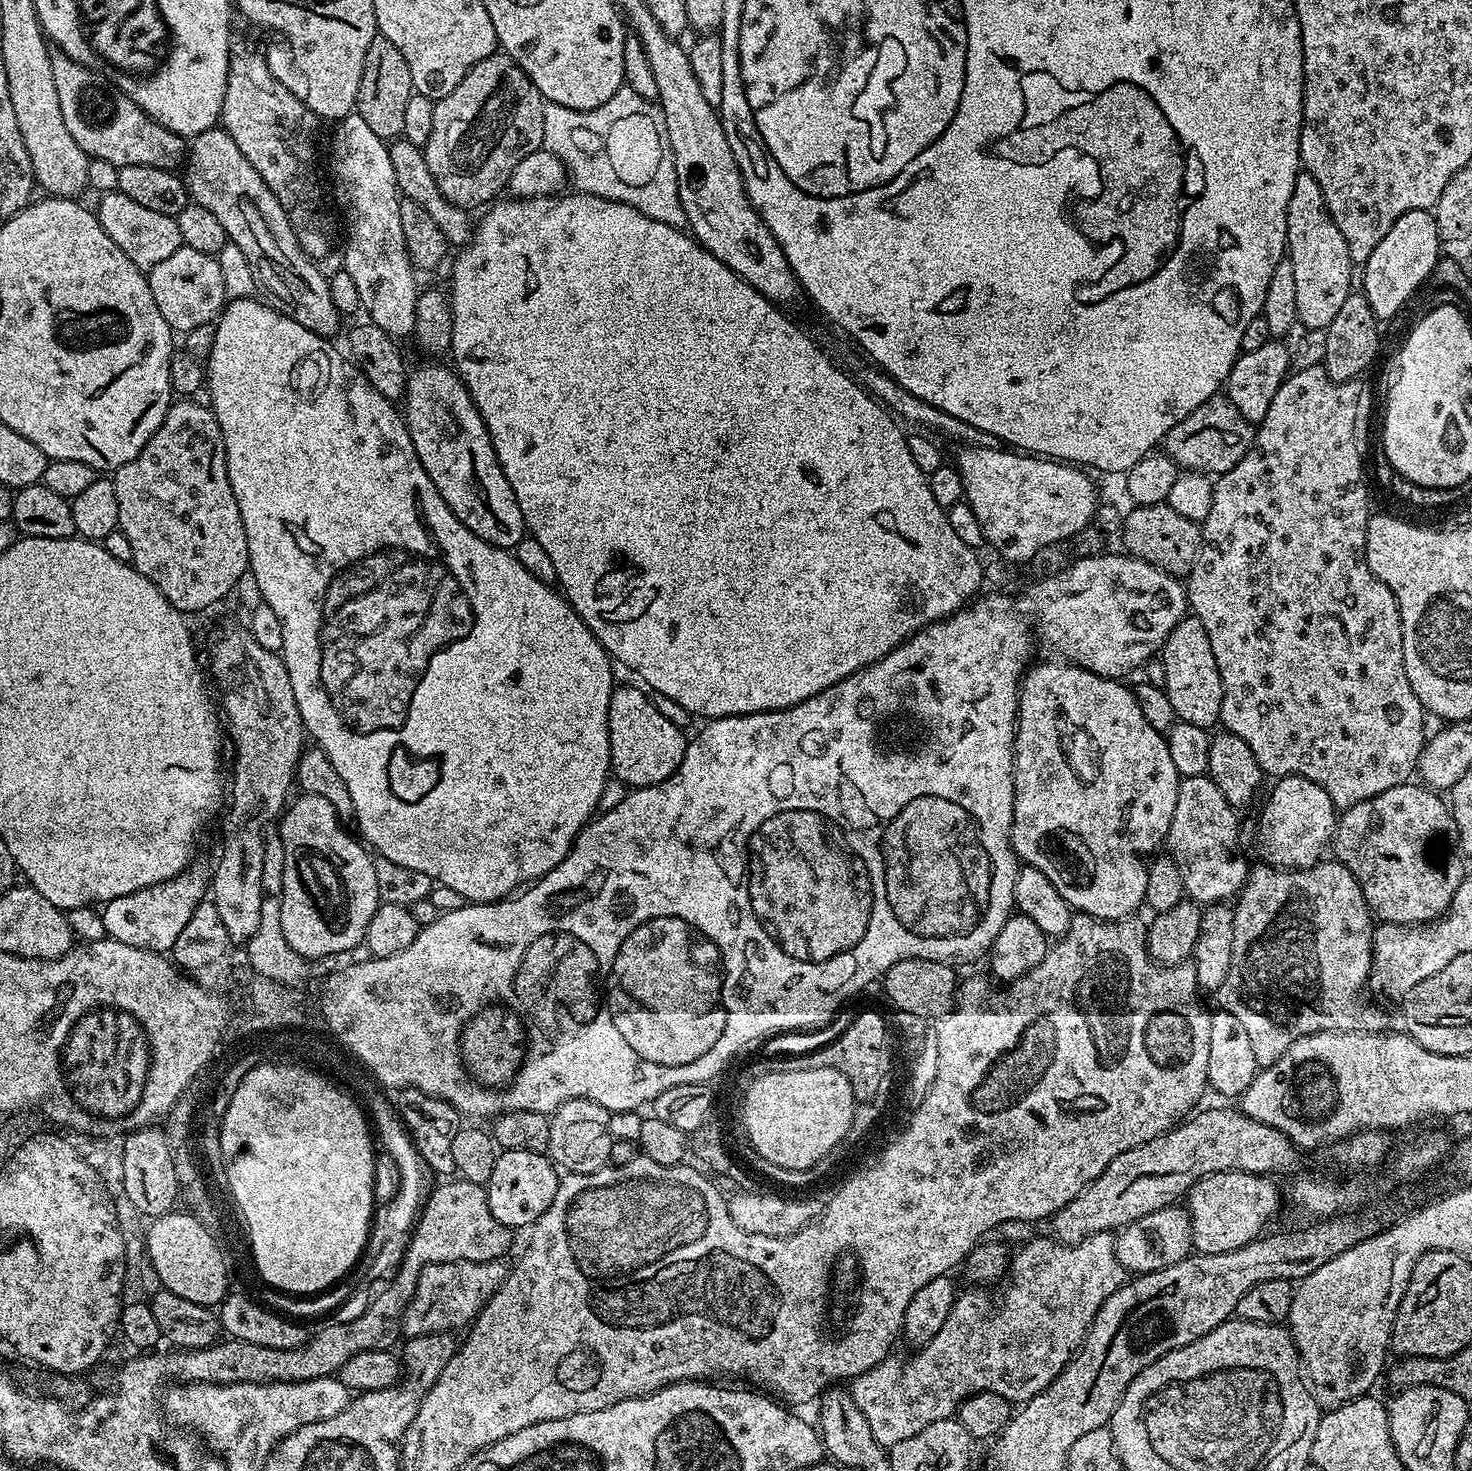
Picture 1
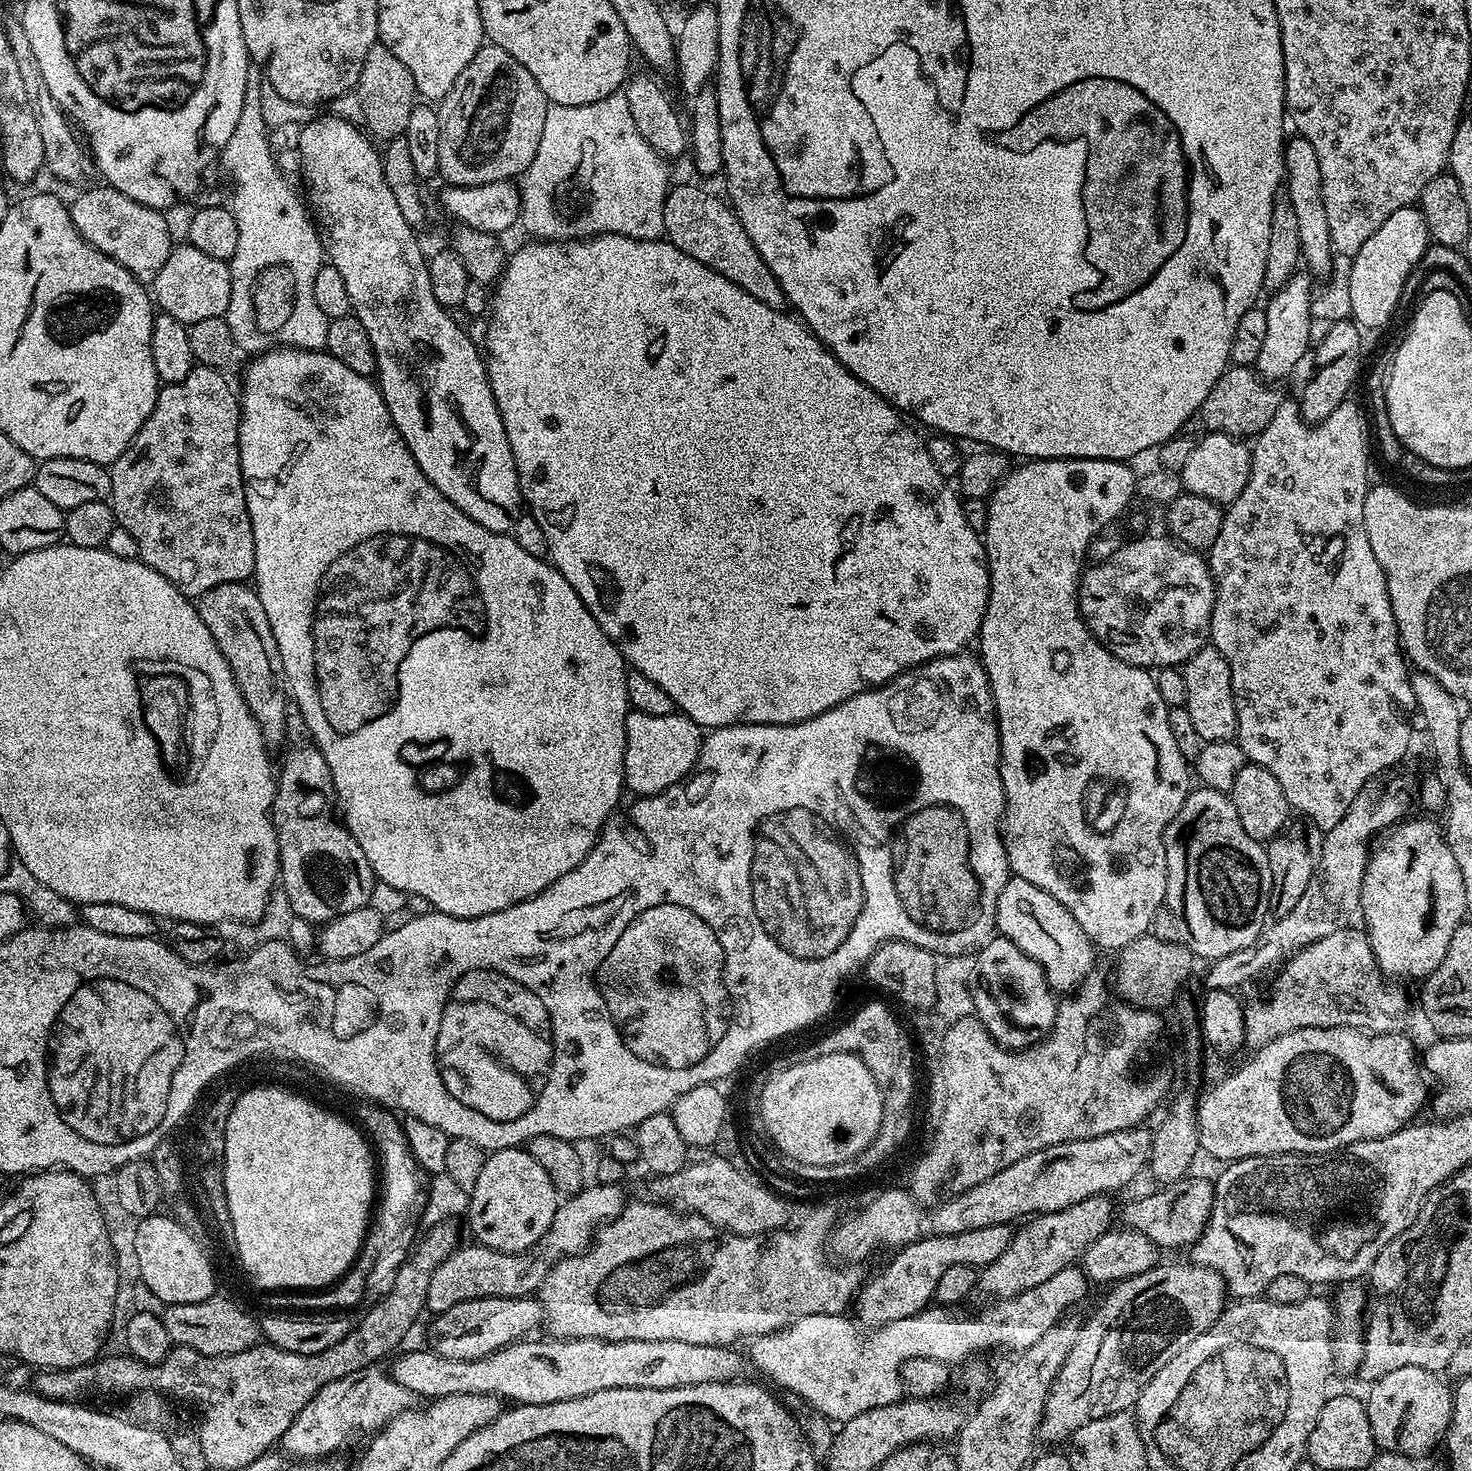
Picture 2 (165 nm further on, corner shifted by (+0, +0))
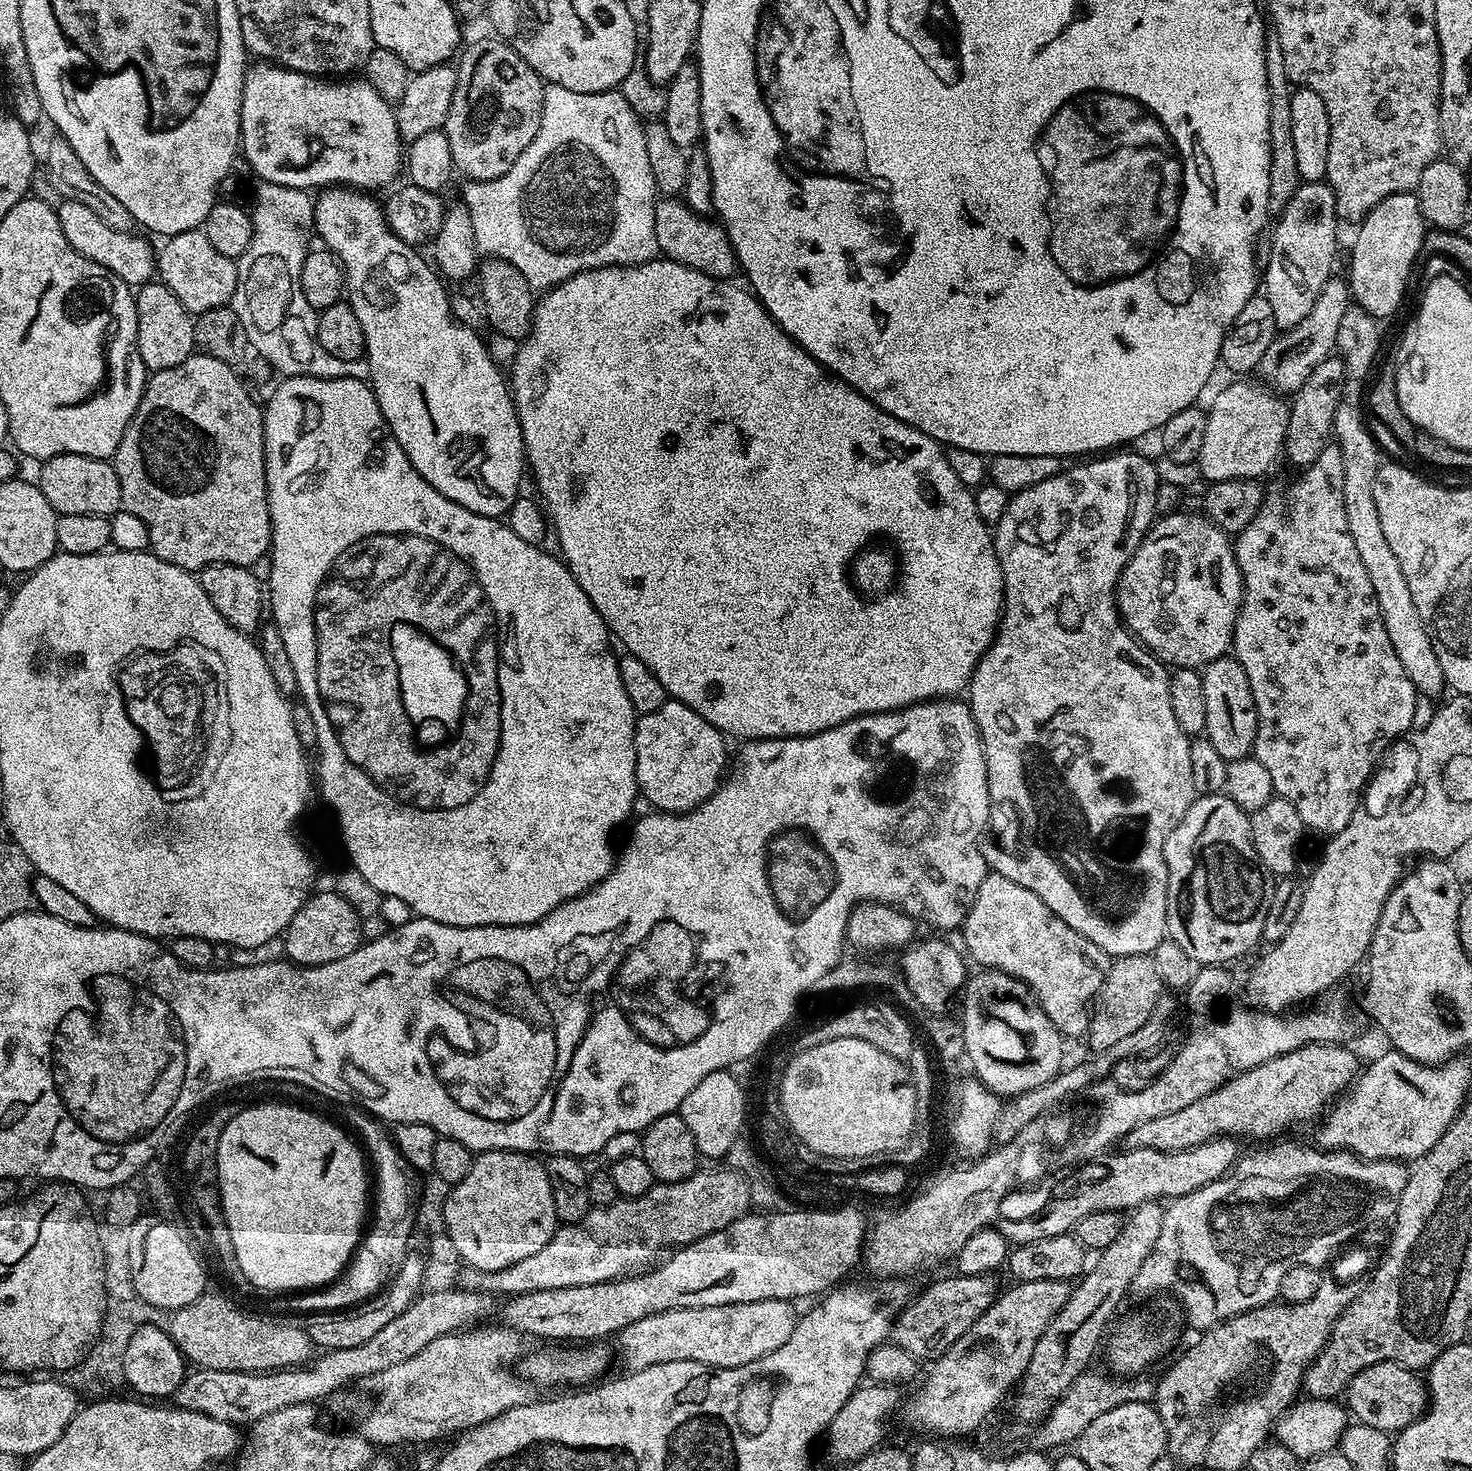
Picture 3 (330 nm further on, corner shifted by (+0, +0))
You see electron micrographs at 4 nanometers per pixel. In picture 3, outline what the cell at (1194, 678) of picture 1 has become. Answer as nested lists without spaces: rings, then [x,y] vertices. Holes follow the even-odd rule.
[[[1225,654],[1202,669],[1202,691],[1206,697],[1206,726],[1203,735],[1214,742],[1214,750],[1226,761],[1249,755],[1254,746],[1258,718],[1254,706],[1254,694],[1250,690],[1250,678],[1236,660],[1235,655]]]

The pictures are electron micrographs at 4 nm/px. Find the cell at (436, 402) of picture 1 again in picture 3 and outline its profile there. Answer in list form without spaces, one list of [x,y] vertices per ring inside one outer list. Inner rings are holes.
[[[333,186],[325,188],[315,197],[312,209],[312,224],[316,232],[321,236],[323,247],[340,259],[340,265],[344,267],[344,282],[346,285],[346,300],[352,305],[354,314],[358,314],[358,322],[362,322],[362,334],[366,338],[364,351],[368,361],[368,375],[372,386],[372,392],[378,398],[378,406],[388,423],[388,431],[393,438],[402,446],[406,458],[450,502],[458,502],[458,506],[466,506],[474,514],[483,516],[494,516],[497,518],[507,517],[510,506],[514,506],[516,497],[521,495],[520,479],[526,476],[526,457],[524,454],[524,439],[522,438],[522,426],[516,413],[516,403],[512,401],[509,381],[502,373],[501,365],[497,364],[488,351],[488,345],[482,339],[479,340],[477,333],[468,325],[456,318],[452,313],[452,301],[450,292],[447,292],[445,281],[439,271],[431,263],[428,264],[419,256],[417,249],[413,245],[402,242],[392,233],[392,228],[388,225],[387,218],[384,217],[384,210],[381,201],[375,200],[375,195],[364,190],[345,188],[343,186]]]

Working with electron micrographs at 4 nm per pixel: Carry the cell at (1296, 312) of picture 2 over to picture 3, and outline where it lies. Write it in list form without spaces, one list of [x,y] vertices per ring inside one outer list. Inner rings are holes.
[[[1304,182],[1300,189],[1290,198],[1290,202],[1285,206],[1284,211],[1279,213],[1280,220],[1271,229],[1272,249],[1268,252],[1268,265],[1262,268],[1262,294],[1270,302],[1270,307],[1274,310],[1274,322],[1277,329],[1287,330],[1292,328],[1310,310],[1314,310],[1314,302],[1322,294],[1322,286],[1334,275],[1332,263],[1336,260],[1336,220],[1338,213],[1336,210],[1336,199],[1332,193],[1332,187],[1326,182]]]

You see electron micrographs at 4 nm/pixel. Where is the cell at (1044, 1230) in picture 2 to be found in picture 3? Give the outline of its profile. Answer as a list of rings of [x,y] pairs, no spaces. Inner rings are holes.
[[[951,1275],[945,1280],[934,1281],[921,1296],[920,1293],[913,1295],[893,1323],[891,1339],[902,1346],[902,1350],[910,1350],[910,1354],[921,1362],[935,1361],[950,1345],[958,1342],[958,1338],[986,1314],[998,1295],[991,1275]]]

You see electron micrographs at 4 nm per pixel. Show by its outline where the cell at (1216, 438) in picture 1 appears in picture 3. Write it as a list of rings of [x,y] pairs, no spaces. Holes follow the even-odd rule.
[[[1334,274],[1322,286],[1322,294],[1318,302],[1314,302],[1314,310],[1302,318],[1294,327],[1277,335],[1274,342],[1270,342],[1270,350],[1262,354],[1262,362],[1258,369],[1258,376],[1269,389],[1280,394],[1295,394],[1296,391],[1314,374],[1314,370],[1337,351],[1339,342],[1339,328],[1342,326],[1343,315],[1350,305],[1350,285],[1343,275]]]

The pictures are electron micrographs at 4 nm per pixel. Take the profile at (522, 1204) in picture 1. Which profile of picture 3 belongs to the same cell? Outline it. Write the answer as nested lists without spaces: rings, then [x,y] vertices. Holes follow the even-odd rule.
[[[481,1152],[473,1159],[470,1174],[449,1191],[444,1207],[444,1227],[450,1242],[454,1242],[454,1250],[458,1250],[467,1267],[483,1272],[502,1270],[514,1266],[514,1262],[522,1262],[522,1258],[530,1258],[530,1254],[538,1254],[538,1250],[550,1242],[558,1227],[554,1194],[547,1167],[536,1160],[539,1159],[527,1152]]]

